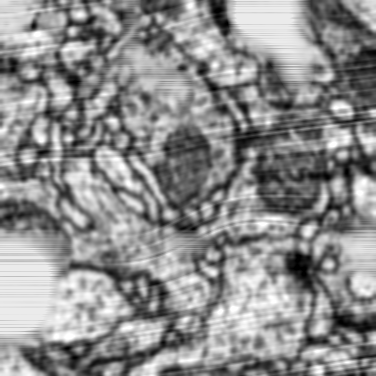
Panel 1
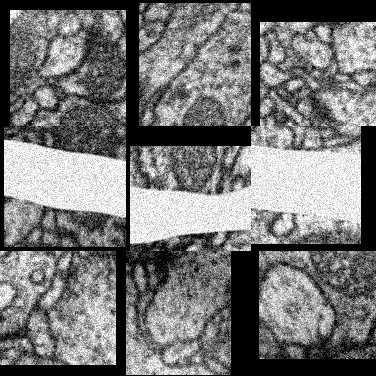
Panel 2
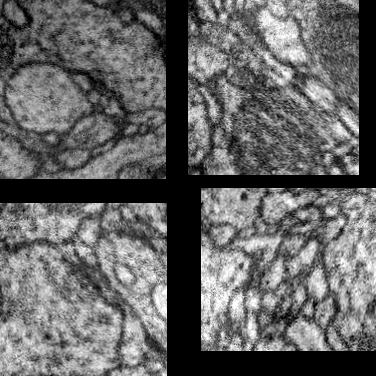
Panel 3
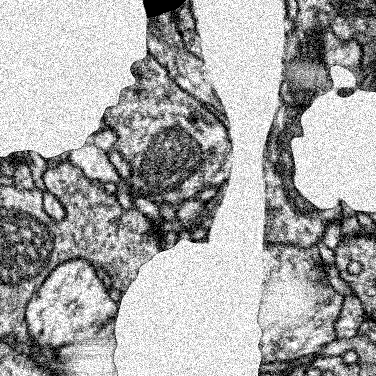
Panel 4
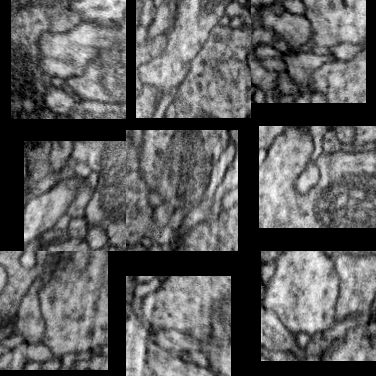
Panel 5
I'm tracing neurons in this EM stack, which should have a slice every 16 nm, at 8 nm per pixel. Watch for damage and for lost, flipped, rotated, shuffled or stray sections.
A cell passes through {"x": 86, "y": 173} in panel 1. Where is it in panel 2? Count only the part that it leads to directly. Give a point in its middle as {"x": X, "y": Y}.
{"x": 359, "y": 262}

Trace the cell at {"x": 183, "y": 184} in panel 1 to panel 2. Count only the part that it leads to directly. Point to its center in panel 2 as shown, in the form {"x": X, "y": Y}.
{"x": 203, "y": 108}

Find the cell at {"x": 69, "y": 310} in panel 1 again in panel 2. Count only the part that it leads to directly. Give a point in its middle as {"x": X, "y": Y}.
{"x": 292, "y": 309}

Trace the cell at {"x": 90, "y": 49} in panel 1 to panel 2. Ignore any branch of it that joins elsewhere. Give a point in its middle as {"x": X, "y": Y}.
{"x": 308, "y": 46}

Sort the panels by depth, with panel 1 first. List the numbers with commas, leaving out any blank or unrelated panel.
1, 5, 3, 4, 2

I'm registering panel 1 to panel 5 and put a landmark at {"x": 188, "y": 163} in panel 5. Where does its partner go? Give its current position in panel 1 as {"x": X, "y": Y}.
{"x": 184, "y": 168}

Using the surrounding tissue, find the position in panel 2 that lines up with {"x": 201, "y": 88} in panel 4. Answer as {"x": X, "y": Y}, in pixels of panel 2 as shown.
{"x": 159, "y": 74}

